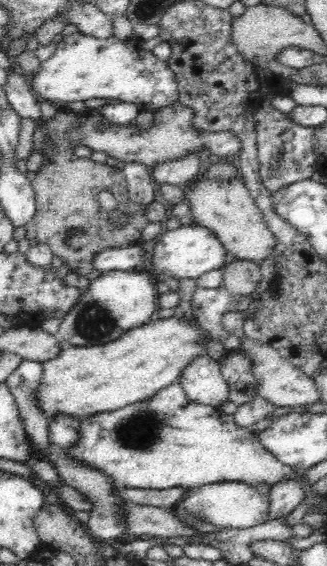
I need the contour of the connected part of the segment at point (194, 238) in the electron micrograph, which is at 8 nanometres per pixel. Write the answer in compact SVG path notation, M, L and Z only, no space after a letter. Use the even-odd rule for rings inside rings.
M181 224L177 229L164 230L157 237L152 253L153 266L178 280L183 278L195 280L209 270L223 270L230 261L230 256L223 243L217 239L217 235L195 224L189 226Z

